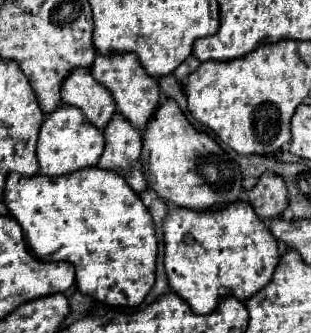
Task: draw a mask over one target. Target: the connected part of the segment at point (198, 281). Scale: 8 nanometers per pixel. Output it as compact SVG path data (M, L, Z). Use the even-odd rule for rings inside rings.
M243 200L201 212L169 208L163 220L163 242L169 284L197 314L211 314L223 296L247 300L271 280L279 262L279 246L269 226Z

